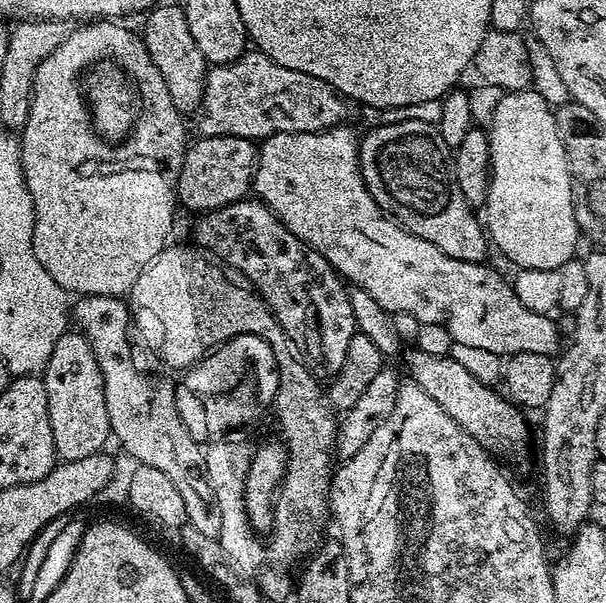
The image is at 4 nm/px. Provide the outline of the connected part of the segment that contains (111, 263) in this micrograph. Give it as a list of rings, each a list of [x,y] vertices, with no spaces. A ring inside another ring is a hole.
[[[89,20],[78,30],[70,29],[54,50],[46,56],[33,77],[33,95],[29,97],[29,115],[24,126],[19,130],[21,143],[21,167],[27,188],[31,192],[31,200],[35,208],[35,232],[33,247],[35,257],[43,268],[47,268],[47,276],[55,280],[73,296],[118,296],[128,295],[129,289],[139,280],[139,272],[159,256],[159,252],[170,241],[169,233],[173,230],[173,204],[178,201],[177,181],[187,147],[185,140],[185,122],[180,110],[175,108],[171,100],[171,92],[167,92],[167,84],[163,84],[163,76],[159,76],[159,68],[151,60],[145,47],[145,39],[127,27],[121,26],[117,20]]]

